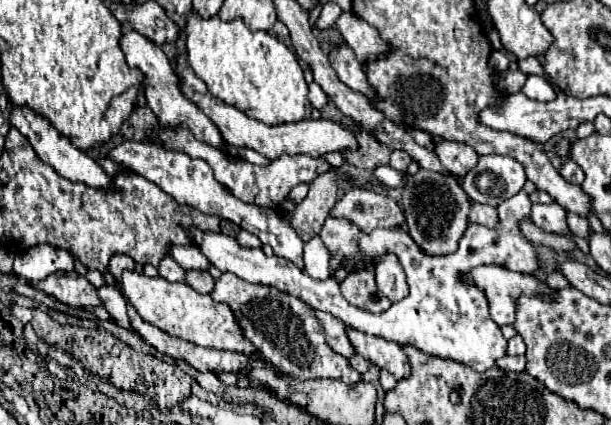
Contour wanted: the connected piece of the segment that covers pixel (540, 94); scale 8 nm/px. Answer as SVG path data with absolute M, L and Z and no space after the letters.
M529 76L525 86L521 88L521 92L533 100L539 100L539 102L549 102L549 100L555 100L557 94L555 90L551 88L551 84L539 76Z

